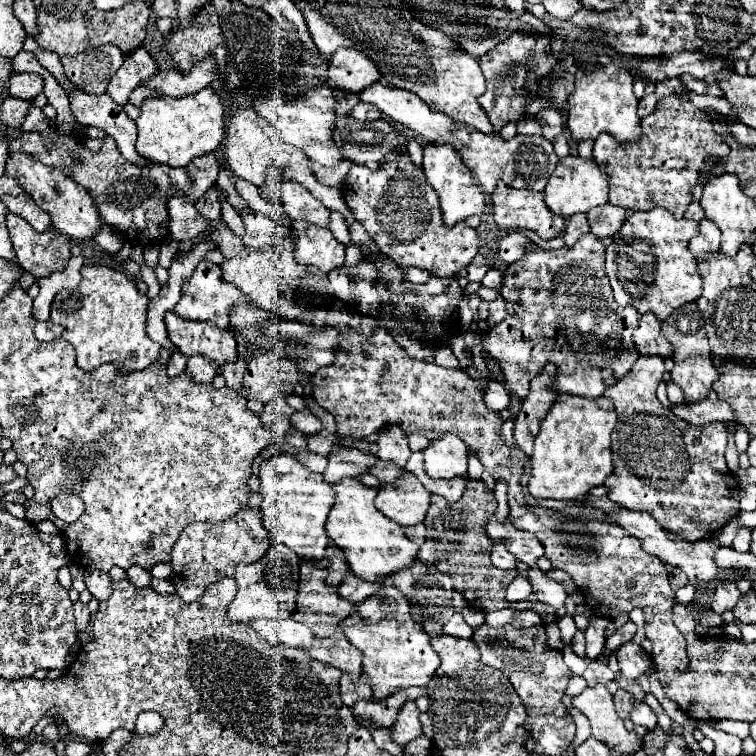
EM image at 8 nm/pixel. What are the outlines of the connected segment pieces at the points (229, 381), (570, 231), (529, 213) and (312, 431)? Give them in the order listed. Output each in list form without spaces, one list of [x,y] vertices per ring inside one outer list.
[[[238,359],[236,363],[228,363],[222,367],[222,375],[226,379],[226,385],[230,389],[236,389],[240,391],[240,383],[244,379],[244,371],[246,371],[246,363],[242,359]]]
[[[578,213],[578,215],[572,215],[568,217],[568,223],[566,223],[566,229],[562,233],[562,239],[568,247],[572,247],[582,235],[590,233],[590,225],[588,225],[588,219],[584,213]]]
[[[504,183],[492,193],[494,221],[502,231],[530,229],[542,239],[554,239],[564,229],[564,219],[554,215],[546,203],[544,195],[536,191],[512,189]]]
[[[302,409],[302,411],[296,411],[292,417],[290,417],[290,423],[304,435],[318,435],[324,427],[320,423],[320,419],[316,415],[310,413],[310,409]]]

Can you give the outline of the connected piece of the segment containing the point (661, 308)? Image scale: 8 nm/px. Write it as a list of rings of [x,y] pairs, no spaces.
[[[664,207],[632,213],[612,245],[606,247],[606,275],[610,279],[614,299],[620,307],[632,305],[638,313],[654,313],[664,321],[674,309],[696,301],[702,295],[702,283],[696,261],[688,249],[688,241],[698,235],[698,223],[676,219]]]

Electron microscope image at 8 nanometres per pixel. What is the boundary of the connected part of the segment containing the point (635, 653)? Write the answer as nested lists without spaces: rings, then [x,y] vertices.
[[[626,643],[616,651],[620,673],[626,679],[638,679],[642,675],[650,677],[652,675],[652,659],[650,653],[646,653],[640,645],[636,643]]]

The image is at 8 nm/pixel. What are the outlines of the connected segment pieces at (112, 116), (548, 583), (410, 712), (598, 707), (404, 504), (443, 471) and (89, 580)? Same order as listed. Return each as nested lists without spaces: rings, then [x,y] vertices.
[[[80,89],[68,91],[70,109],[76,121],[84,127],[92,125],[102,131],[108,131],[118,143],[118,149],[122,157],[130,163],[144,163],[144,157],[140,157],[134,149],[136,143],[136,123],[124,113],[120,105],[116,105],[106,93],[104,95],[90,95]]]
[[[530,567],[528,569],[528,581],[532,585],[532,593],[538,597],[540,603],[546,603],[546,605],[552,605],[554,609],[560,609],[564,605],[564,599],[566,599],[566,591],[560,583],[548,579],[540,567]]]
[[[406,701],[400,711],[398,711],[398,717],[394,721],[394,725],[390,727],[390,733],[392,733],[392,739],[400,745],[400,747],[406,747],[412,739],[420,737],[422,735],[422,725],[418,721],[418,707],[414,701]]]
[[[604,685],[584,689],[580,695],[574,697],[574,707],[588,717],[592,725],[592,735],[598,741],[606,743],[610,749],[622,755],[632,755],[640,751],[644,739],[624,727],[624,721],[614,709],[612,695]]]
[[[402,473],[394,483],[382,483],[376,495],[376,507],[402,527],[424,521],[430,505],[430,493],[412,473]]]
[[[448,433],[442,439],[432,441],[424,453],[424,469],[432,479],[466,477],[466,445],[456,435]]]
[[[90,569],[84,573],[84,581],[86,581],[86,587],[88,591],[98,599],[98,601],[104,601],[112,595],[112,579],[108,573],[104,571],[98,571],[98,569]]]

